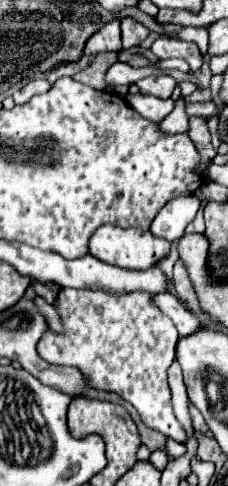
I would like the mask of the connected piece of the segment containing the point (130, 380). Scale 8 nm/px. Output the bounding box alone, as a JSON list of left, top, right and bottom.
[37,287,185,443]

